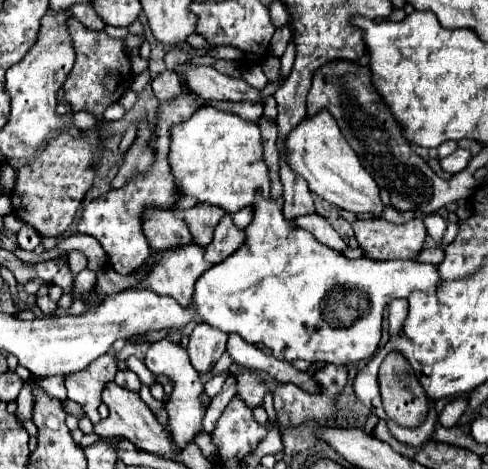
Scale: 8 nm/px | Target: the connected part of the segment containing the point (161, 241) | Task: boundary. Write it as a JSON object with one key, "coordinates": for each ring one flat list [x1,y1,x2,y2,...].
{"coordinates":[[146,210,144,234,156,250,172,250,194,242,182,214,174,210]]}

